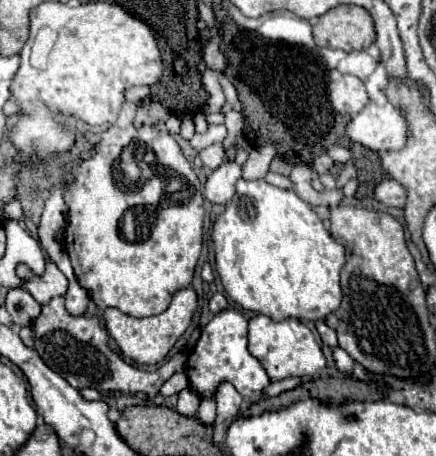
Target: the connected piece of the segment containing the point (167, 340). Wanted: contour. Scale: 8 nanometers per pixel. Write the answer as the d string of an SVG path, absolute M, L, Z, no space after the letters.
M186 287L186 289L180 289L172 297L170 307L164 313L160 313L160 315L136 319L136 317L120 313L114 307L108 307L104 311L104 325L108 329L108 335L116 341L116 345L120 347L120 351L126 357L130 357L132 361L142 363L142 365L154 365L154 363L164 361L168 351L174 347L174 343L184 335L184 331L188 329L188 325L192 321L196 305L198 305L196 303L196 291L192 287Z

